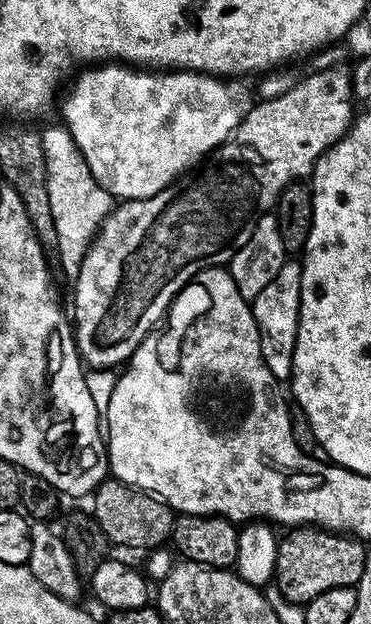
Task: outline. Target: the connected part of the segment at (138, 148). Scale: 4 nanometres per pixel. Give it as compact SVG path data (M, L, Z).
M96 64L81 69L76 76L76 83L64 98L62 122L80 149L94 180L98 180L116 200L149 198L199 167L232 135L234 128L242 124L254 105L253 87L251 90L244 83L247 81L236 76L201 74L195 70L153 72L128 64Z

